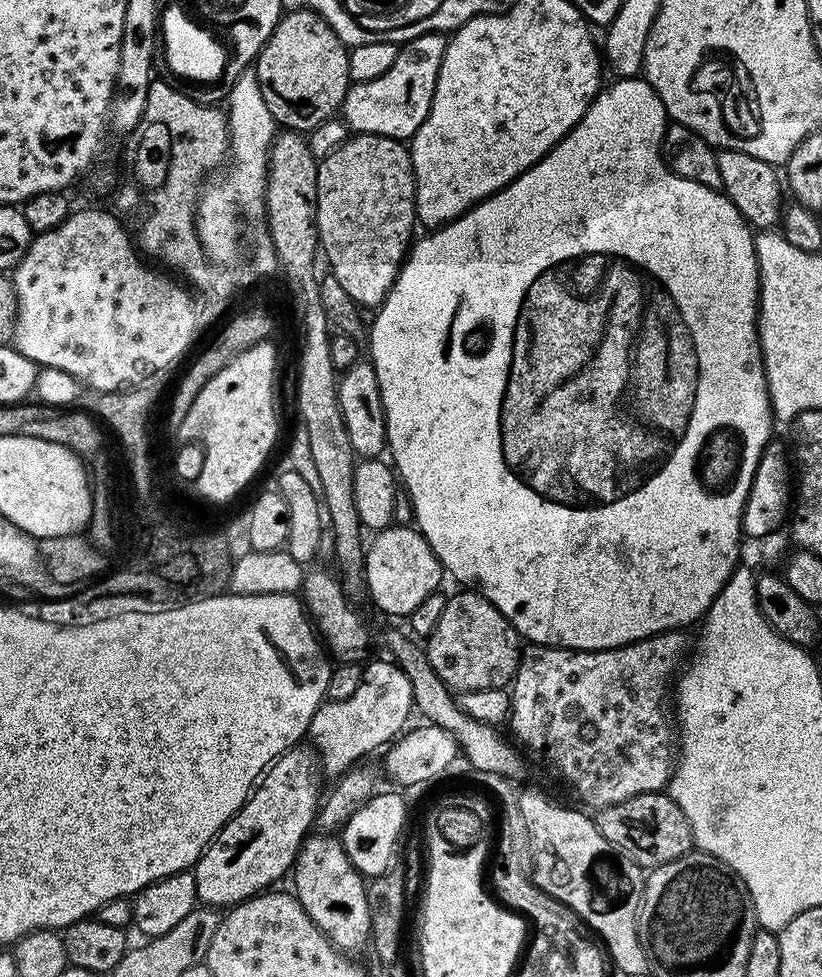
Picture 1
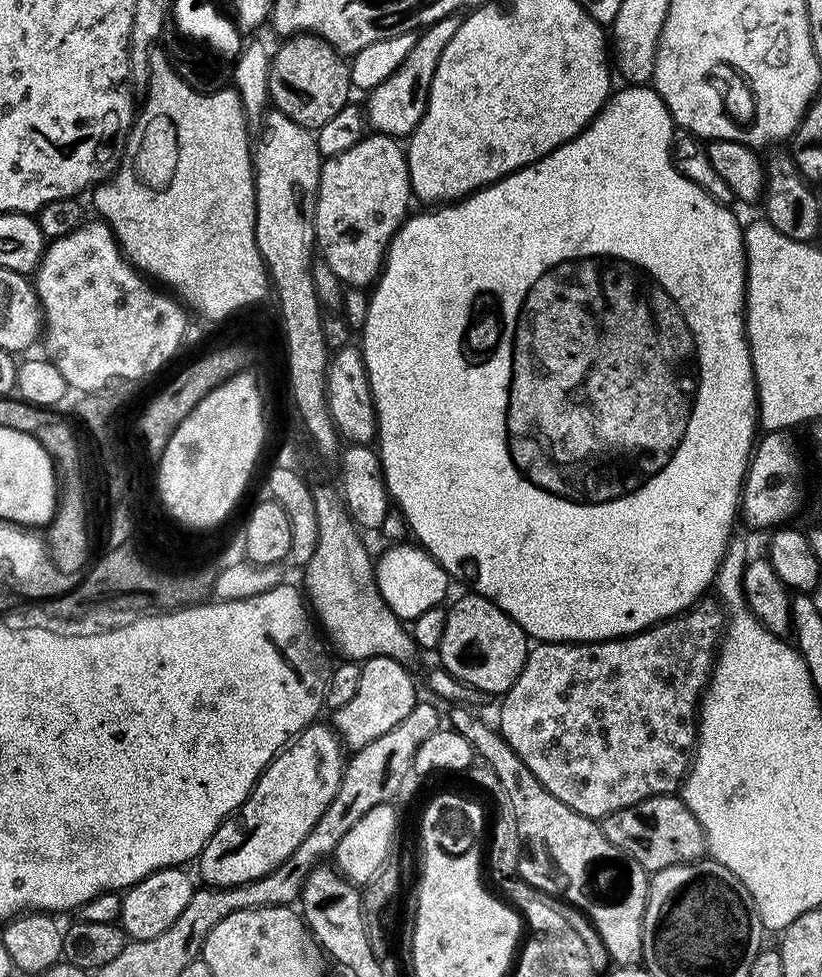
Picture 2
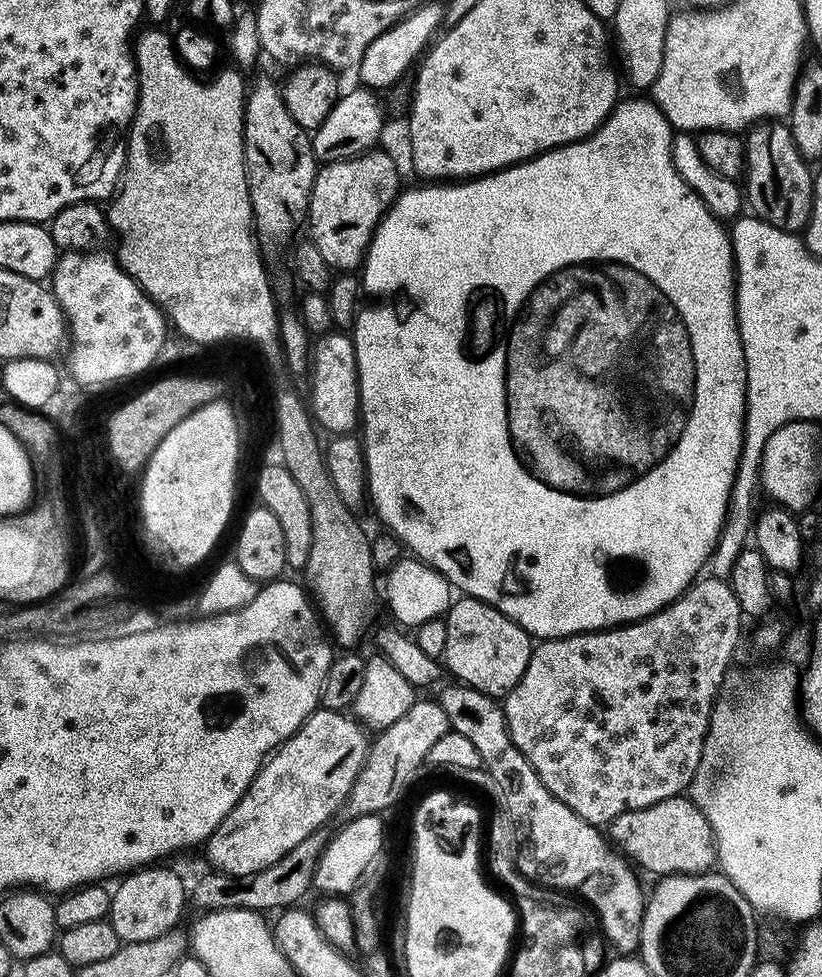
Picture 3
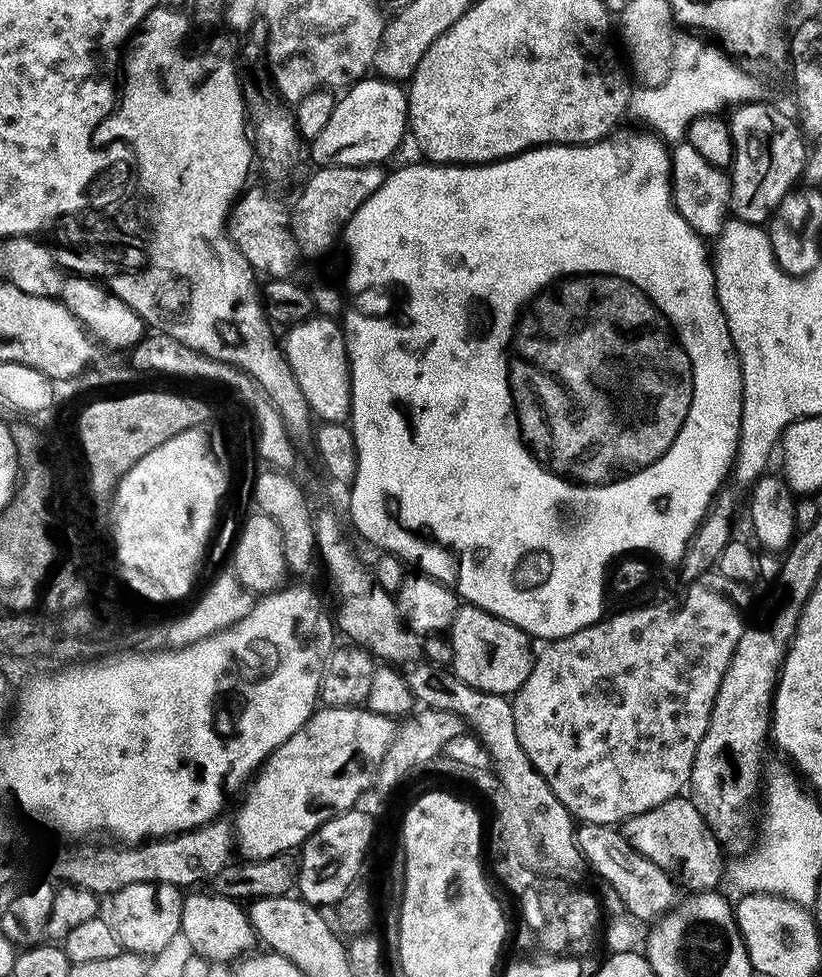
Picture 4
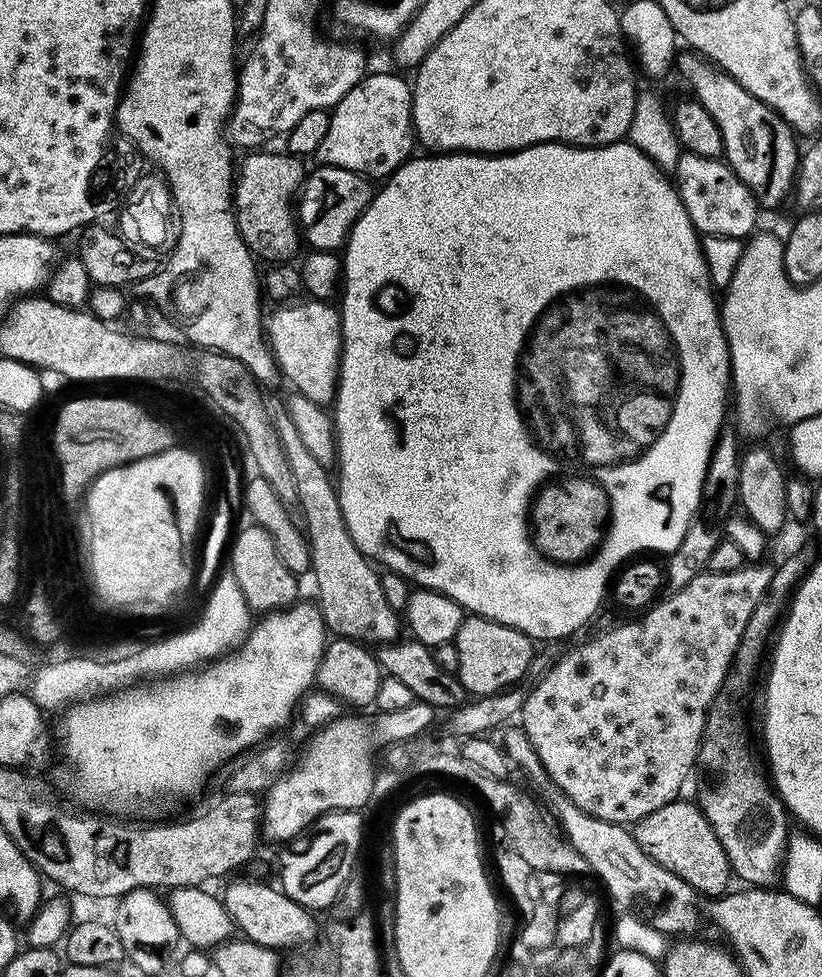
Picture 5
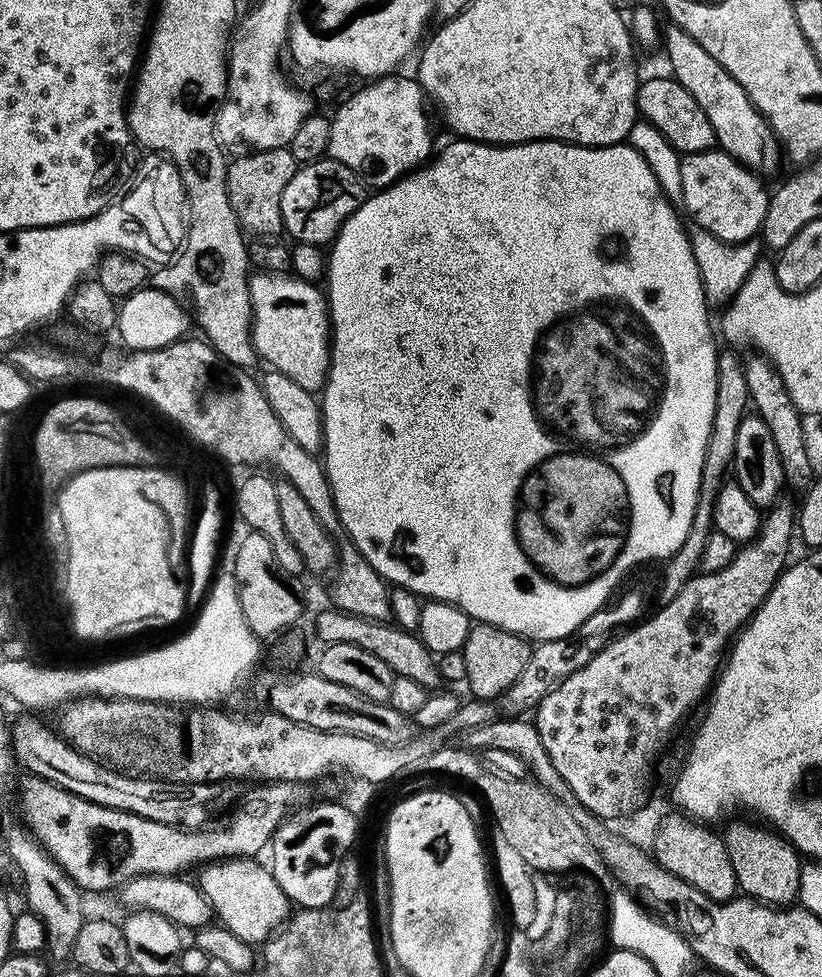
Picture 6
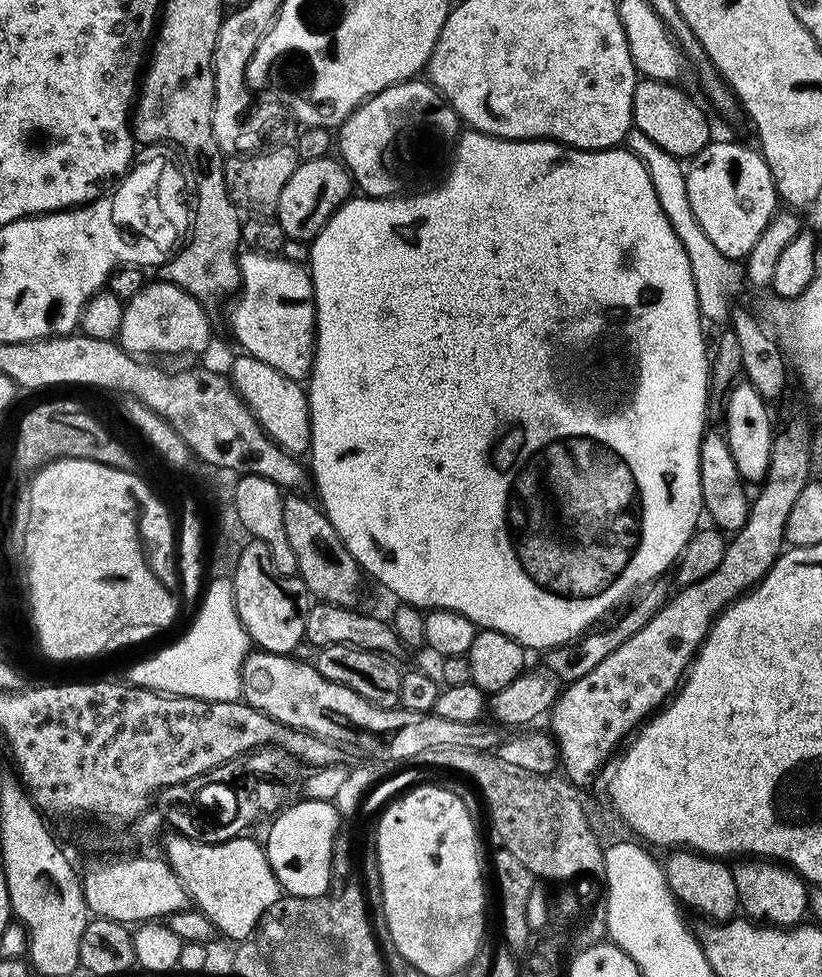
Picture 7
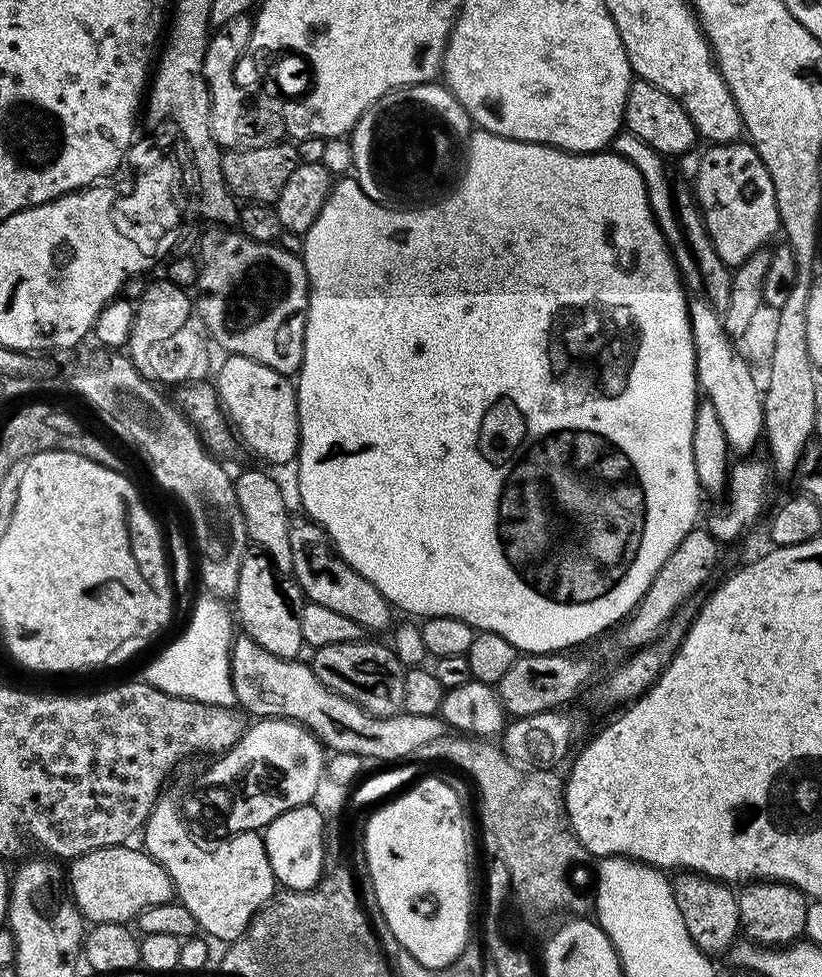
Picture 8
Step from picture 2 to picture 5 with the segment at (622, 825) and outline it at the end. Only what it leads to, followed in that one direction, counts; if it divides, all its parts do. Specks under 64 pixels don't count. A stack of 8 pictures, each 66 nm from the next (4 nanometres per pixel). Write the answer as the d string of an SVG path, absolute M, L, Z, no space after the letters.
M685 798L671 800L666 806L654 810L654 814L646 814L634 826L634 835L638 846L658 866L670 870L670 874L678 874L682 882L690 882L694 890L698 890L709 898L725 895L733 883L732 868L728 865L726 850L722 850L722 842L718 842L718 834L706 822L699 803L692 804Z

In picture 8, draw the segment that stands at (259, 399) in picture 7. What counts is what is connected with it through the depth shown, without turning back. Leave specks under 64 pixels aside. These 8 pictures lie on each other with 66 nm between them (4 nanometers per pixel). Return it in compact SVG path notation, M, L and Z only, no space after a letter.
M231 354L223 358L220 369L216 368L214 372L214 387L239 443L243 447L245 444L258 459L268 464L291 465L300 451L295 383L278 370L270 370L270 366L262 366L262 362L254 362L254 358Z

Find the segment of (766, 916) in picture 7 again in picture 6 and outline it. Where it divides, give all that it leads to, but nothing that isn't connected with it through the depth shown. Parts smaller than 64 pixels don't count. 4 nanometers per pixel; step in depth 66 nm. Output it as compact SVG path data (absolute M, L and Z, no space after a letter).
M732 824L727 825L728 833L723 833L724 845L728 847L730 862L734 862L734 878L736 887L747 899L759 900L762 904L773 906L792 906L797 903L800 894L800 869L802 857L793 848L789 840L785 840L779 832L769 830L767 827L756 824Z

